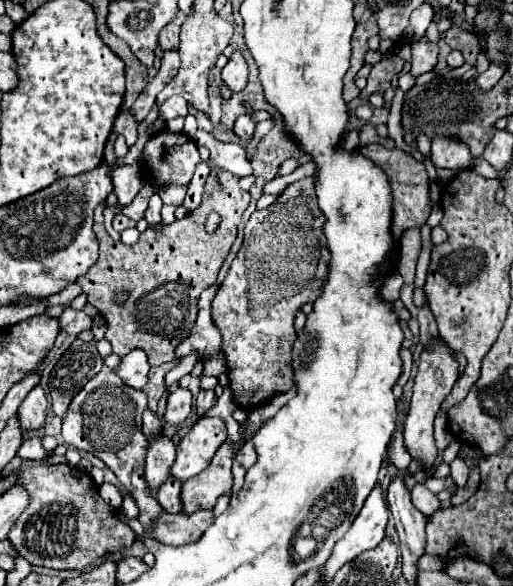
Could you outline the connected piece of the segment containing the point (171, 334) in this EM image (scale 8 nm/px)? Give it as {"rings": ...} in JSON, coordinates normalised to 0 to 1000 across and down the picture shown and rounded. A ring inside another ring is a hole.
{"rings":[[[405,275],[405,285],[409,299],[398,312],[390,350],[359,374],[320,384],[316,394],[285,391],[261,418],[218,411],[207,398],[199,370],[207,343],[183,360],[183,398],[195,411],[195,439],[148,483],[156,483],[172,517],[179,517],[207,544],[207,578],[234,609],[257,596],[277,596],[285,599],[292,623],[339,616],[339,592],[366,575],[382,548],[390,497],[421,480],[425,462],[448,432],[464,381],[487,346],[487,329],[468,323],[468,302],[425,285],[417,275]],[[409,360],[433,367],[433,381],[417,401],[398,394],[398,377]],[[238,497],[250,500],[250,510],[226,517],[222,503]]]}

